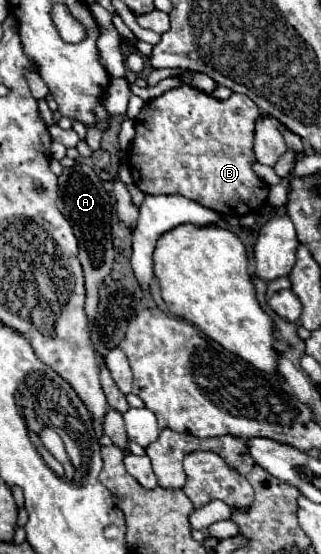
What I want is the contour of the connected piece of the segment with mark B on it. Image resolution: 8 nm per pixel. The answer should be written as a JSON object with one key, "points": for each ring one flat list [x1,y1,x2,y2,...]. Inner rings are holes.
{"points":[[179,86,163,96,145,104,135,118,135,142,129,148,129,170,137,188,145,194,181,194,193,202,213,208,225,216,257,214,267,204,269,186,257,178,251,164,253,158,253,134,259,108,241,94,231,94,227,100,215,100,213,96,195,90,193,86]]}

